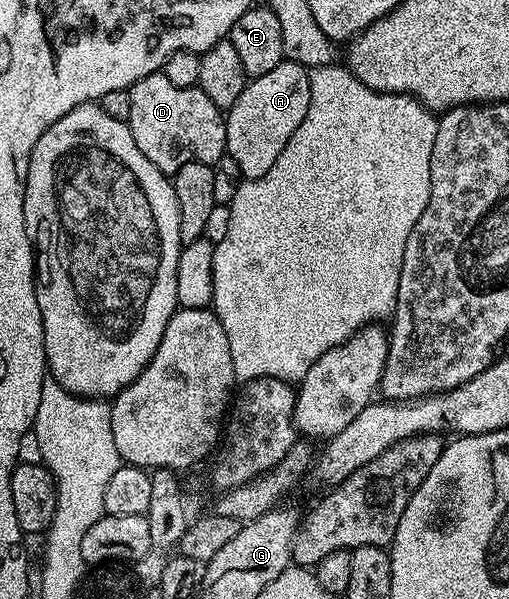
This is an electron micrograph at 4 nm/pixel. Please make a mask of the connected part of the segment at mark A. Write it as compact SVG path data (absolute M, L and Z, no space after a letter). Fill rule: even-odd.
M284 60L268 73L251 78L241 96L226 112L227 156L236 163L244 179L257 179L271 165L290 141L294 130L305 120L310 105L310 73L298 62Z

